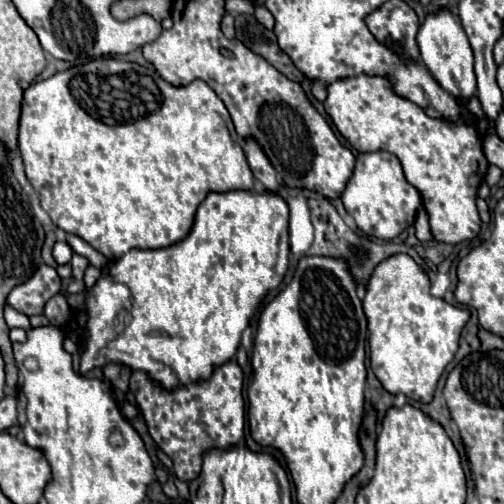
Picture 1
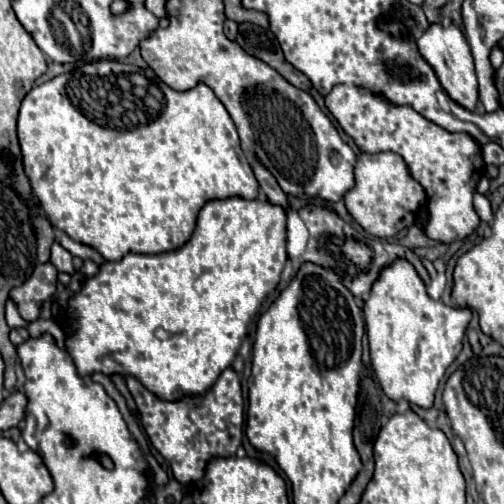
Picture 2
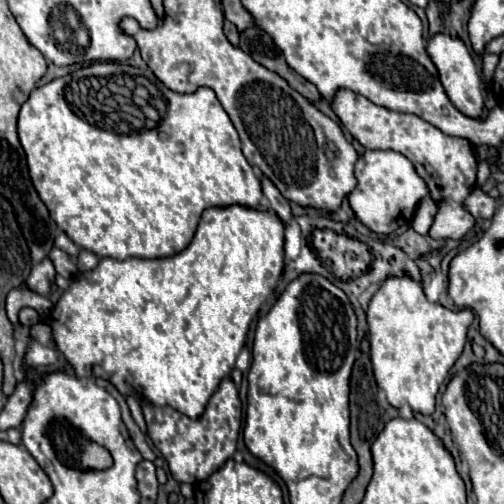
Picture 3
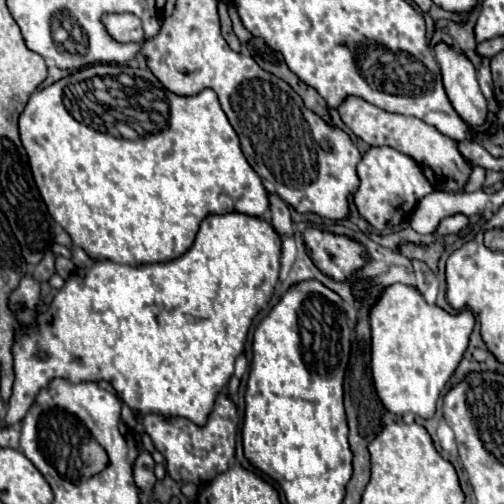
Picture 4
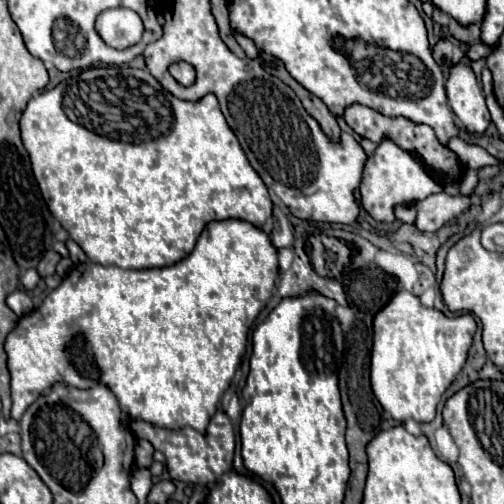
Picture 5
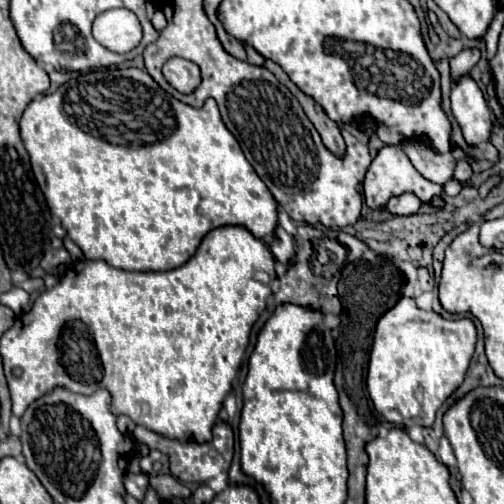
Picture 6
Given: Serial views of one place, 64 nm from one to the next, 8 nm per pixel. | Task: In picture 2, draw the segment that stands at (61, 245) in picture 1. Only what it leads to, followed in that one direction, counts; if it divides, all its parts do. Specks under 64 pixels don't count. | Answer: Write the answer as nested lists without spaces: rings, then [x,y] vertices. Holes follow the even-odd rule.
[[[58,242],[52,244],[52,256],[50,256],[50,262],[60,270],[60,272],[66,272],[66,274],[74,274],[74,266],[72,266],[72,256],[68,250],[64,250]]]

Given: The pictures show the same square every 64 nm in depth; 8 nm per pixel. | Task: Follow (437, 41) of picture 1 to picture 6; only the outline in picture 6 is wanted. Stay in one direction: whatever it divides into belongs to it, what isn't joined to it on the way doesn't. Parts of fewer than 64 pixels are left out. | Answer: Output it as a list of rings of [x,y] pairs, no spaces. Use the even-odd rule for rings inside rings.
[[[464,76],[452,86],[452,114],[464,134],[468,146],[478,146],[490,138],[492,118],[478,84]]]

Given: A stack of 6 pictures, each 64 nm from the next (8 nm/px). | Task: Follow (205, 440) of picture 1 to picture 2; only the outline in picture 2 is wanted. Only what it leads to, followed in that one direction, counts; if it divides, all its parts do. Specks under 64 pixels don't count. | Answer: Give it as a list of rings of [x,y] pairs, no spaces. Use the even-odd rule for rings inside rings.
[[[228,368],[220,374],[212,390],[204,396],[184,398],[180,402],[164,402],[150,394],[136,378],[126,378],[126,386],[136,400],[136,406],[142,414],[142,426],[152,442],[152,446],[170,462],[172,474],[182,484],[198,482],[206,466],[216,456],[234,456],[240,440],[242,440],[242,426],[244,426],[244,400],[240,390],[238,374]]]

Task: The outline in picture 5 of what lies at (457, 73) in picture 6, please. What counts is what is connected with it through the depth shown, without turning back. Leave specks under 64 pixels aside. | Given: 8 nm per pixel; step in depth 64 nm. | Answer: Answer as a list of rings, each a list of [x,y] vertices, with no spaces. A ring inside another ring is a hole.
[[[474,44],[474,46],[470,46],[470,48],[468,48],[468,52],[464,54],[464,58],[472,62],[472,60],[480,60],[480,58],[486,58],[490,52],[492,52],[492,48],[488,48],[486,44]]]

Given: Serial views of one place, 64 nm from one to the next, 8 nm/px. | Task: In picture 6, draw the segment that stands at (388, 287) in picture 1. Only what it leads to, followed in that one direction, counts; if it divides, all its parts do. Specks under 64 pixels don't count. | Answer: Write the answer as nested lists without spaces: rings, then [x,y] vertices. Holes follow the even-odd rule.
[[[400,298],[376,324],[368,364],[368,396],[390,424],[432,426],[438,408],[462,384],[476,346],[476,326],[470,318],[446,320],[426,312],[412,298]]]

